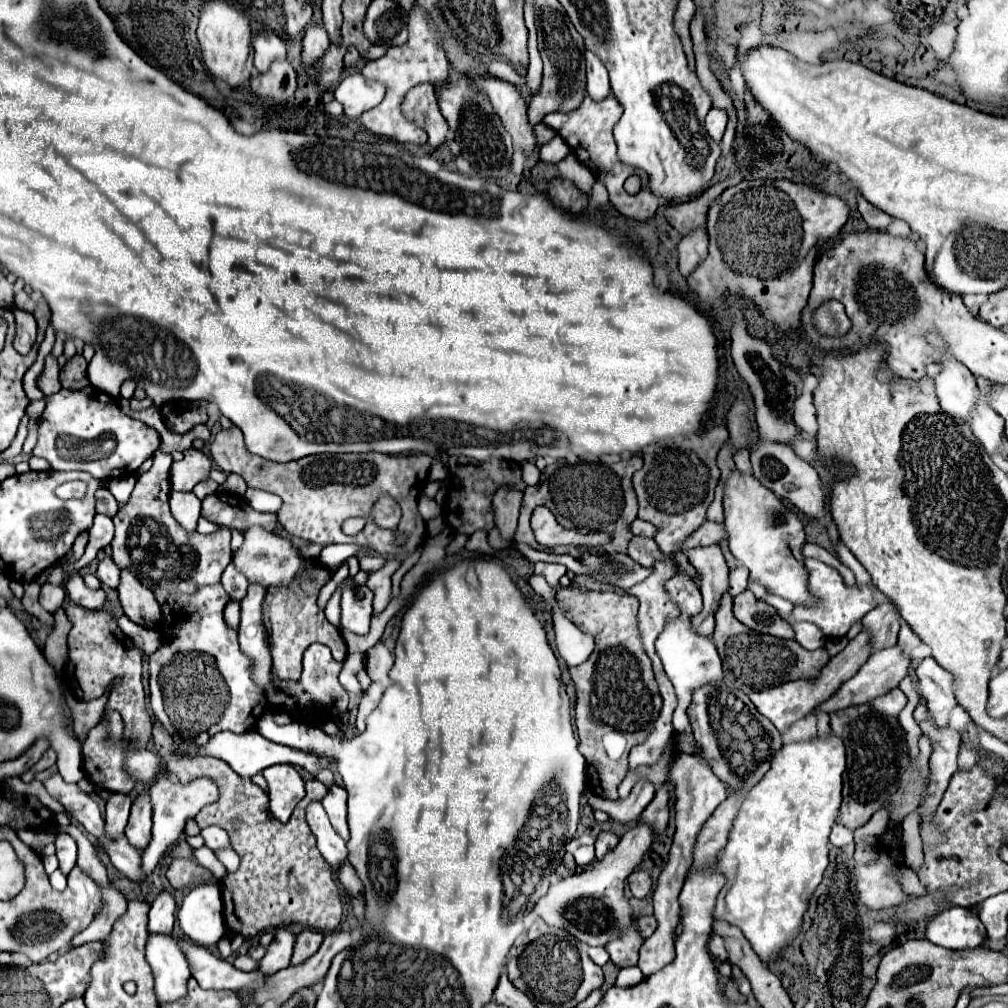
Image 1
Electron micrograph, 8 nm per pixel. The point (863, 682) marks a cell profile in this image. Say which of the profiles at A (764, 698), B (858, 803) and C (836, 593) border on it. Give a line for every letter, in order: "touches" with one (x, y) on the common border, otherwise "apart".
A: touches (845, 681)
B: touches (848, 706)
C: apart

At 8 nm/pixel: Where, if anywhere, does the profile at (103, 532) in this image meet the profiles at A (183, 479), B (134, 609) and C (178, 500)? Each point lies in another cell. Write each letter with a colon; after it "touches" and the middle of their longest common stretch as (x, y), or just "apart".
A: apart
B: apart
C: apart

